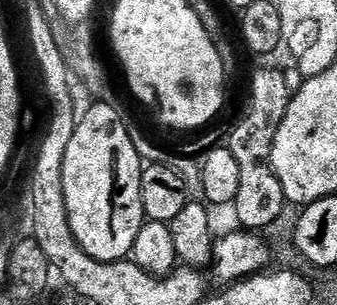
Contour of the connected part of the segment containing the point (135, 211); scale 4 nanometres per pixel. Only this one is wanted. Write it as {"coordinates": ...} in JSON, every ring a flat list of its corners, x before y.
{"coordinates":[[95,102,80,118,72,133,72,141,68,141,68,149,64,149,62,172,64,173,64,201,66,216,70,222,76,241,96,261,116,263,125,260,133,252,136,245,136,233,140,233,146,214,140,201,140,181,144,160,137,151,135,137,130,136,128,128,122,124,118,111,110,107,109,102]]}

